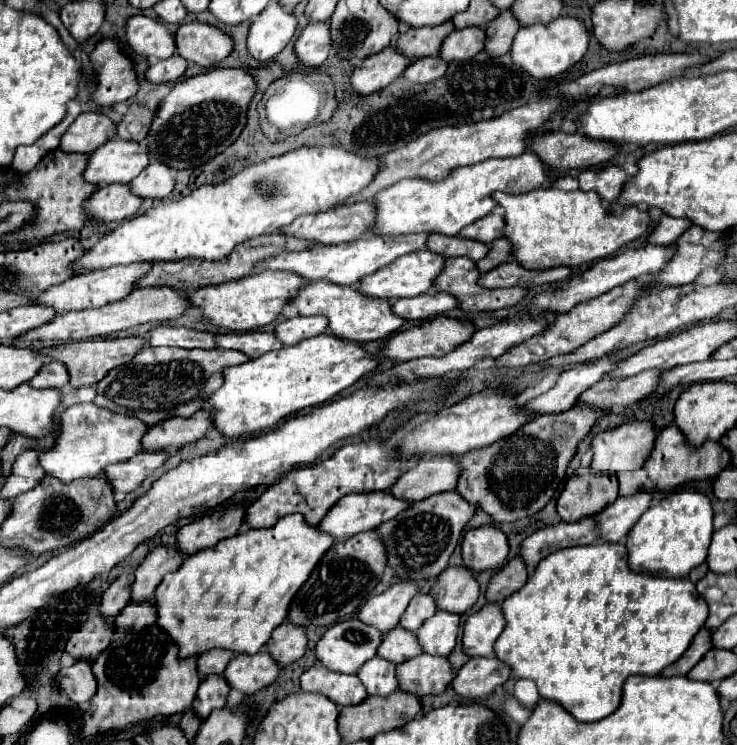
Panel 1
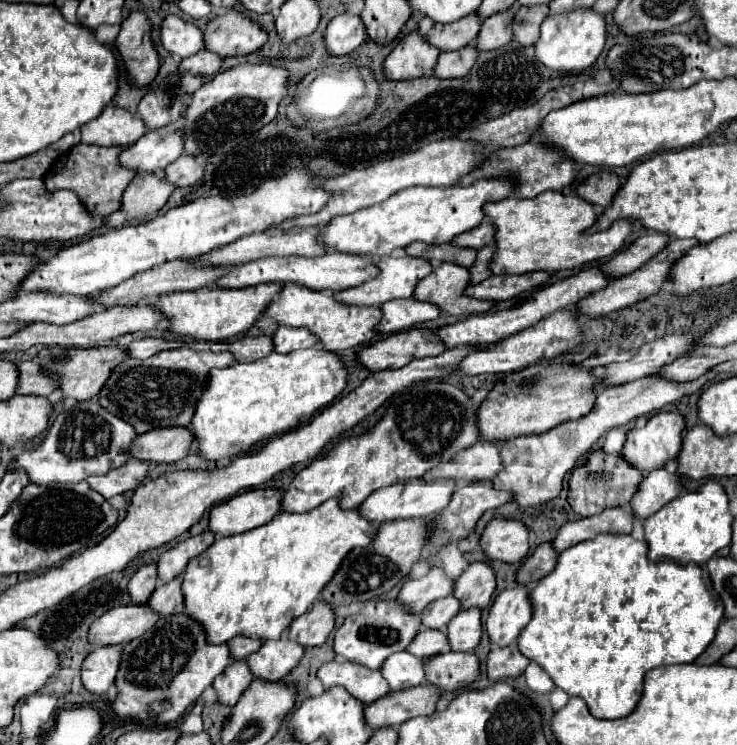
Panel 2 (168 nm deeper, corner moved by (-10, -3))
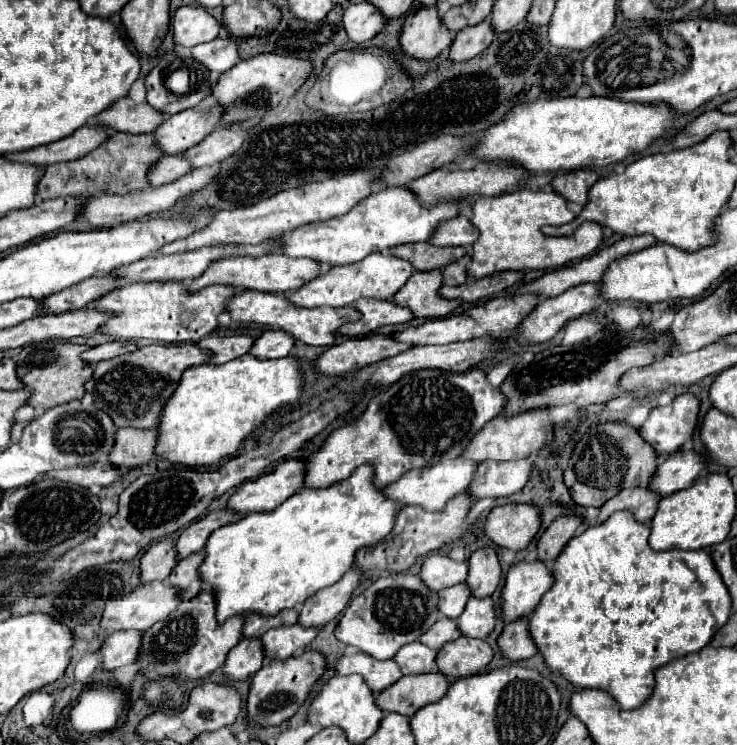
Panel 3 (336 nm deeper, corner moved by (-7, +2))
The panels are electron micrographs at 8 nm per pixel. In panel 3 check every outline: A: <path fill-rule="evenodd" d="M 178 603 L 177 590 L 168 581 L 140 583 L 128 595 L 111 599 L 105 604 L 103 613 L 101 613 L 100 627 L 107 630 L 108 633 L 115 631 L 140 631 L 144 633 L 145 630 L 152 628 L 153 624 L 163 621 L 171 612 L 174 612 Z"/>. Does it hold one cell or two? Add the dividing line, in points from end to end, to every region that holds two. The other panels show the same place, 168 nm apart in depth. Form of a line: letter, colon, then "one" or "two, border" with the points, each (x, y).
A: one

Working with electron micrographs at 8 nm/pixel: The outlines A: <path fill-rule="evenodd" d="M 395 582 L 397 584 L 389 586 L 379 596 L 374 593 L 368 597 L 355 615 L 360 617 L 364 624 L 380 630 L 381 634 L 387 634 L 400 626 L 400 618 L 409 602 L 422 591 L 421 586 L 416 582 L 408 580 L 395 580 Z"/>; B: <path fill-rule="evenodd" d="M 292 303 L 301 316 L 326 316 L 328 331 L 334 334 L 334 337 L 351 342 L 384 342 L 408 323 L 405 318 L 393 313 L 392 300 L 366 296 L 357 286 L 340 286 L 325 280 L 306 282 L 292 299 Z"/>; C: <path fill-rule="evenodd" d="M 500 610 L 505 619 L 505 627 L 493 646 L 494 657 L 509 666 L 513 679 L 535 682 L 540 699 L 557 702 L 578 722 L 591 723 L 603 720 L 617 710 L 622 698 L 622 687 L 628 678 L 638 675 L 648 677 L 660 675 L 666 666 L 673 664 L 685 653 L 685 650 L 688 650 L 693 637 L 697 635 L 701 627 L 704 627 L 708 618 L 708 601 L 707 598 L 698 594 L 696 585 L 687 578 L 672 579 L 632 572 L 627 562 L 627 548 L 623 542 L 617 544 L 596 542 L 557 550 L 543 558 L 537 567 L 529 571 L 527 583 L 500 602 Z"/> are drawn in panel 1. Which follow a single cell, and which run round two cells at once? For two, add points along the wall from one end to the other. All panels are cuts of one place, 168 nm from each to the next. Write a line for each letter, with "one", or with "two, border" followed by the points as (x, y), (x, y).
A: one
B: one
C: one

